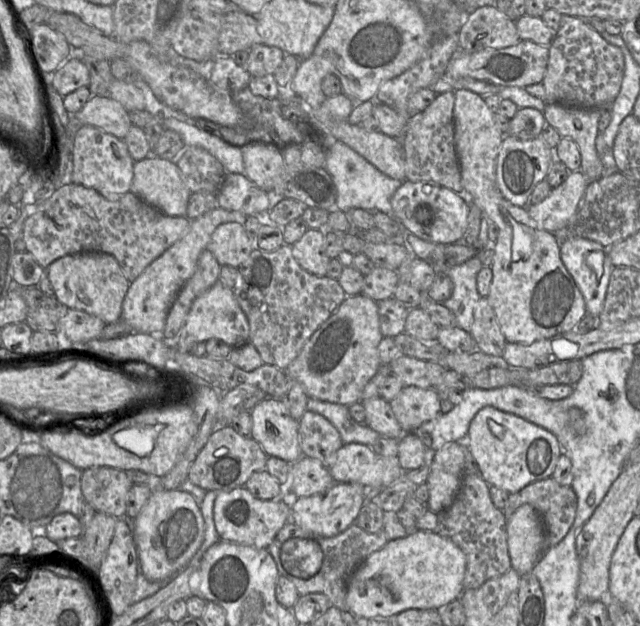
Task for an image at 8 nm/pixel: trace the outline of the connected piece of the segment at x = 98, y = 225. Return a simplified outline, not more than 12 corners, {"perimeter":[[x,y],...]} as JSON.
{"perimeter":[[57,186],[26,218],[46,269],[82,252],[115,257],[132,283],[188,233],[130,191]]}

